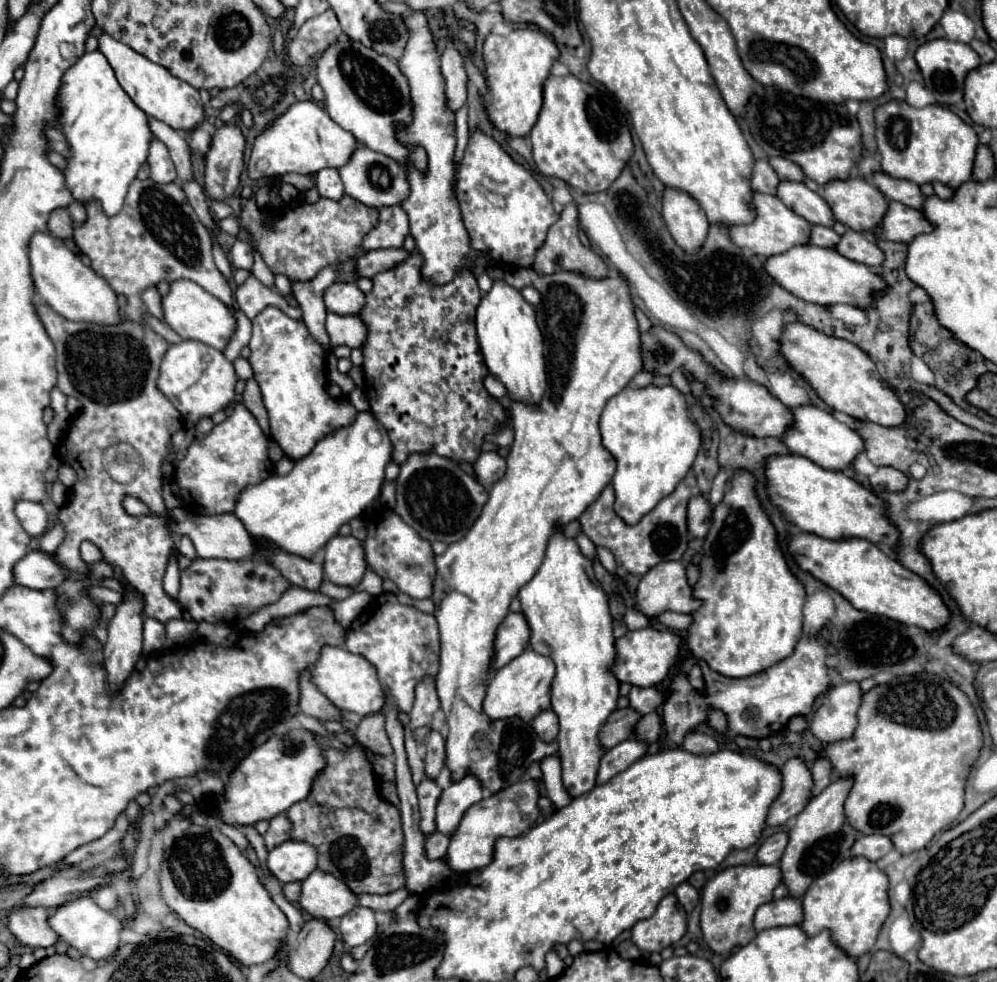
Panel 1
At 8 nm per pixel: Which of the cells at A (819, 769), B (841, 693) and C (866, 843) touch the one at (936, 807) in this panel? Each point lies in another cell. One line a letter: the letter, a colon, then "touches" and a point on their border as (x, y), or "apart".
A: touches (829, 764)
B: touches (853, 728)
C: touches (880, 834)

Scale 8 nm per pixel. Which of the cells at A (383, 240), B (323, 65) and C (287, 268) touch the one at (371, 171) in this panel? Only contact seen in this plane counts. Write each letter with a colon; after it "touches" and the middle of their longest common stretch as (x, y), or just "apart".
A: touches (388, 206)
B: touches (380, 152)
C: touches (361, 202)

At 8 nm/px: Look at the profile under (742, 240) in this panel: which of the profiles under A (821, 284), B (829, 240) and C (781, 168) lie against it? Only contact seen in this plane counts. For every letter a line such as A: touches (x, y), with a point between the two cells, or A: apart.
A: touches (785, 250)
B: touches (809, 233)
C: apart

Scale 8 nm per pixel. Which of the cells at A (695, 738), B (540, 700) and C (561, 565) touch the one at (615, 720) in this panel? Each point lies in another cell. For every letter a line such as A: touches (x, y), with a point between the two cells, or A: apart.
A: apart
B: apart
C: touches (600, 727)

